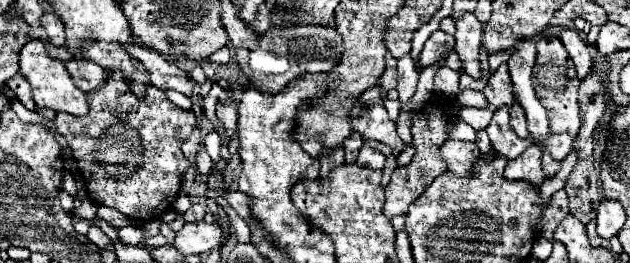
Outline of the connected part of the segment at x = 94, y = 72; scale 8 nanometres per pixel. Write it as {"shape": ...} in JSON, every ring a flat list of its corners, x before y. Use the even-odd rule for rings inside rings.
{"shape":[[71,60,67,62,67,72,71,72,75,86,83,88,83,92,91,92,107,80,105,70,95,66,91,60]]}

